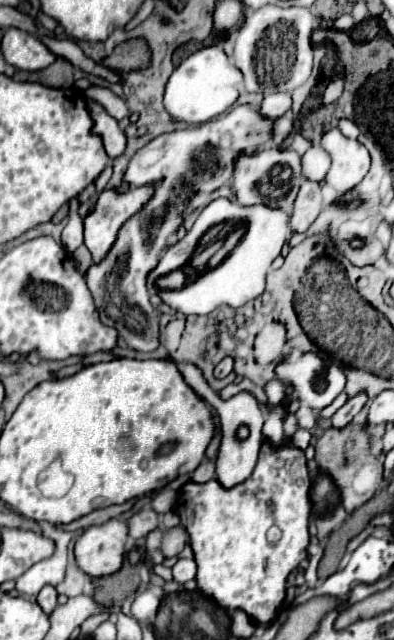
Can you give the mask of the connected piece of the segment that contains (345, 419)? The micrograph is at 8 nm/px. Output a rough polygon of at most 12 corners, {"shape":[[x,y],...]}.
{"shape":[[361,393],[349,399],[333,417],[335,429],[347,427],[367,403]]}

